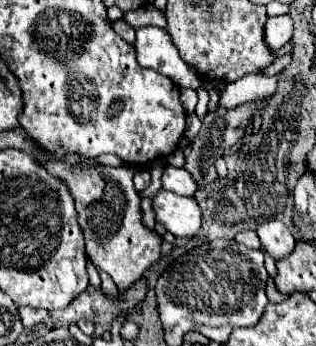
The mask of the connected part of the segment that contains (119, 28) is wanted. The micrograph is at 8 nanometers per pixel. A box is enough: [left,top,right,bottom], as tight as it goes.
[112,19,136,45]

